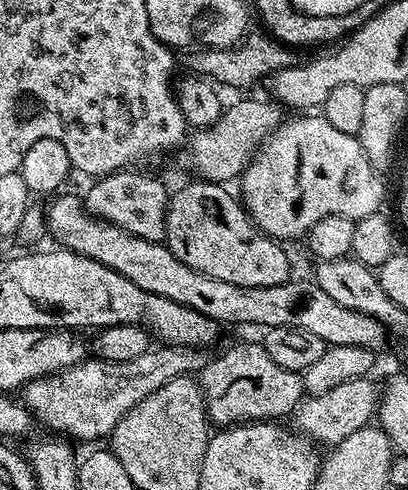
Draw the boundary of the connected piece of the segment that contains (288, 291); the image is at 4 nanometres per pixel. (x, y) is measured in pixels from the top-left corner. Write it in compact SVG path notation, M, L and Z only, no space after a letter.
M64 193L54 196L50 200L54 201L45 209L48 236L53 236L60 248L87 255L87 259L95 259L119 271L119 275L131 279L135 287L143 287L143 291L151 295L163 295L163 299L191 307L215 319L222 326L261 325L265 329L302 329L311 331L311 335L319 335L326 346L367 347L381 351L385 345L387 330L382 321L335 303L335 299L331 299L331 295L327 295L327 291L323 291L316 280L290 279L275 287L239 287L235 283L223 283L223 279L211 279L211 275L203 275L187 267L187 263L175 259L168 245L160 241L148 241L110 221L93 217L78 194L76 197L73 193Z

